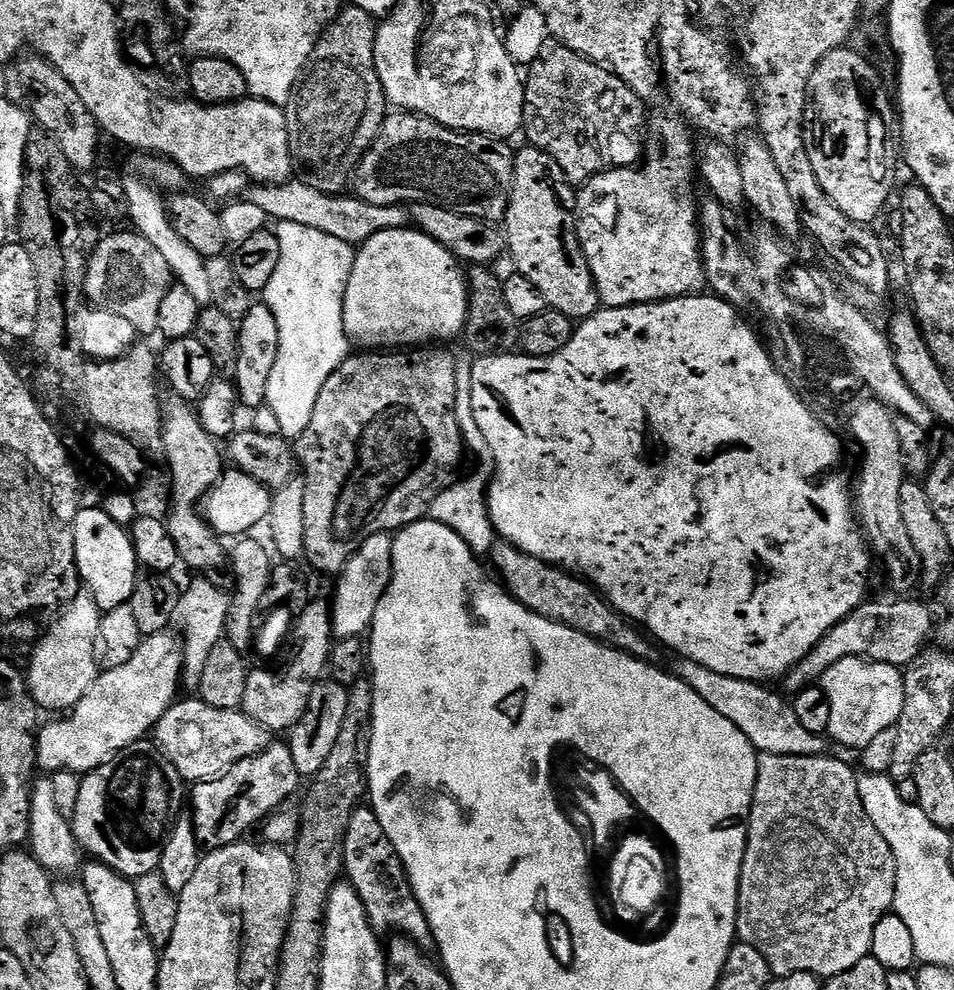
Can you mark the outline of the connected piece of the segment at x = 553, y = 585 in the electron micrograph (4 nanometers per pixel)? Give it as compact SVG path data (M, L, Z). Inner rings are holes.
M507 542L494 543L490 551L491 558L493 566L500 568L499 579L503 587L519 604L526 606L526 610L550 622L558 622L562 626L578 630L600 644L617 648L619 652L637 656L639 660L652 662L657 659L656 652L652 649L653 643L581 577L555 563L540 560L537 556L527 556Z

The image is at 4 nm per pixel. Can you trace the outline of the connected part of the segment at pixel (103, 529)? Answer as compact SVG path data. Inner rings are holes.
M81 507L72 519L72 541L76 568L85 589L89 588L90 599L99 606L101 613L128 604L134 594L134 582L138 571L135 546L129 529L114 522L103 507Z

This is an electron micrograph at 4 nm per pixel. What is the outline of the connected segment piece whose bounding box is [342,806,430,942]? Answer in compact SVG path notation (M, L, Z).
M357 807L348 819L342 845L342 872L348 875L345 876L347 883L356 891L364 913L368 916L368 923L377 933L392 934L399 930L417 942L429 939L428 919L412 894L412 885L404 873L404 864L371 807Z

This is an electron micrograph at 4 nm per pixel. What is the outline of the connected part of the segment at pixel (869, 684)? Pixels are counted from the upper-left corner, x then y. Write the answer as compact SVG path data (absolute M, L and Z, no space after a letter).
M843 660L834 666L822 677L822 687L826 698L830 702L830 726L827 730L829 737L833 736L840 744L848 748L862 750L882 730L895 728L900 715L904 713L904 686L903 683L892 684L893 669L882 664L873 664L862 660Z

